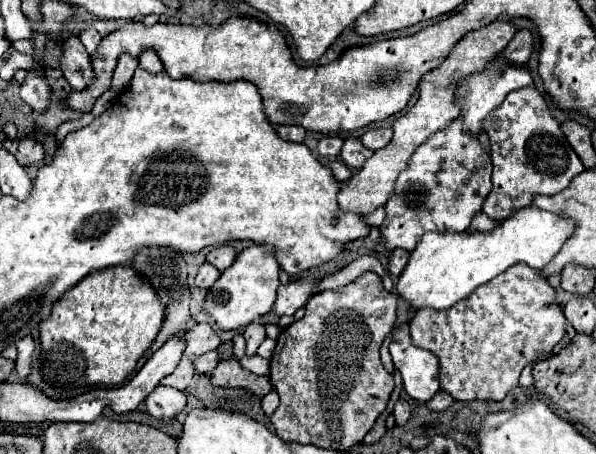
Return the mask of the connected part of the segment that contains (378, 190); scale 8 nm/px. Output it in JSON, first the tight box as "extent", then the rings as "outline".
{"extent":[337,22,517,216],"outline":[[[491,22],[485,28],[467,32],[453,46],[451,54],[443,60],[443,64],[437,66],[435,70],[427,72],[421,78],[419,88],[417,88],[417,94],[419,94],[417,102],[405,116],[395,120],[391,142],[383,150],[377,150],[363,164],[363,168],[355,176],[351,176],[351,180],[341,182],[341,188],[337,194],[341,212],[353,212],[359,216],[367,216],[367,214],[375,212],[377,208],[385,206],[387,200],[391,200],[391,194],[395,194],[395,180],[403,172],[403,168],[407,168],[415,148],[419,148],[419,144],[427,142],[429,136],[433,136],[435,132],[447,128],[447,124],[451,124],[459,116],[459,108],[455,106],[455,100],[453,100],[453,90],[455,90],[457,82],[473,72],[483,70],[485,62],[491,60],[493,56],[497,56],[497,52],[501,52],[511,42],[515,32],[517,32],[517,28],[511,22]]]}

